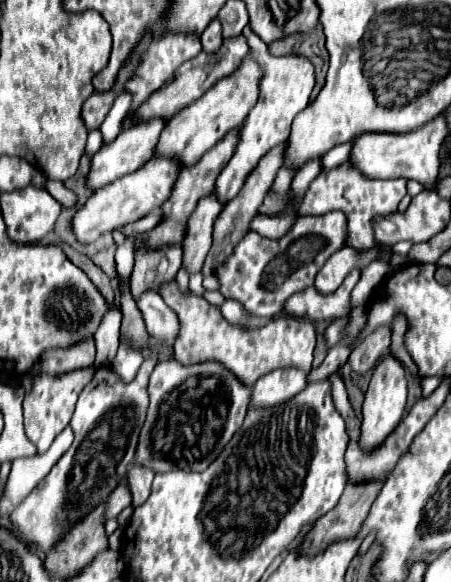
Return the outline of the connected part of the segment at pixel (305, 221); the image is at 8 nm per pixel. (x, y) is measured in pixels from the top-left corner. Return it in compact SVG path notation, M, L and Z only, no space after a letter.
M328 212L322 216L302 216L290 230L278 238L270 240L248 232L236 246L234 252L220 264L214 274L218 276L218 292L226 300L238 300L246 314L274 318L284 312L286 300L314 284L316 272L324 262L338 252L346 242L346 216L342 212Z

